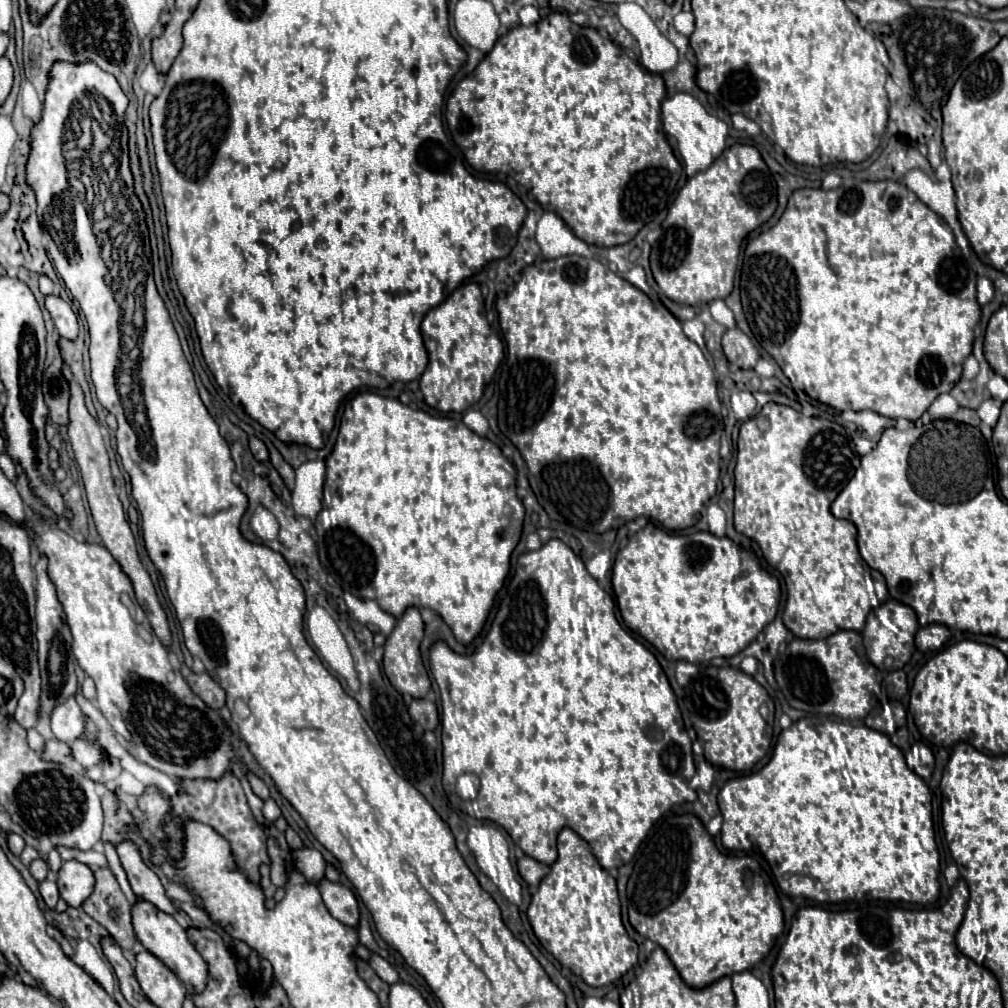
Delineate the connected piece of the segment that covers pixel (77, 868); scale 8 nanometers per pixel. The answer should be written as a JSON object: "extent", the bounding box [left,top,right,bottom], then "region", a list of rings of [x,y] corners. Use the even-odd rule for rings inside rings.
{"extent":[57,860,93,908],"region":[[[65,860],[59,876],[57,876],[57,886],[59,886],[59,894],[61,898],[73,906],[79,908],[83,904],[83,900],[93,892],[93,870],[77,860]]]}

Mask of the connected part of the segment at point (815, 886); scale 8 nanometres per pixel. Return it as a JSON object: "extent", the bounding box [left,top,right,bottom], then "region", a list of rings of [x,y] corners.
{"extent":[717,720,940,904],"region":[[[797,720],[791,728],[781,732],[769,764],[755,774],[745,774],[745,776],[729,780],[720,789],[717,800],[719,800],[719,811],[723,814],[723,830],[721,830],[723,846],[727,850],[746,852],[753,851],[757,847],[757,852],[769,862],[779,888],[791,898],[803,896],[809,900],[831,902],[831,904],[833,902],[863,902],[867,898],[889,900],[889,902],[903,900],[903,902],[915,902],[915,904],[923,904],[921,898],[925,898],[925,904],[929,904],[929,898],[939,898],[937,878],[939,878],[940,860],[937,844],[935,844],[935,834],[933,834],[929,788],[913,770],[907,768],[903,752],[897,746],[893,746],[883,732],[871,730],[867,726],[853,726],[841,720],[827,720],[817,726],[807,720]]]}

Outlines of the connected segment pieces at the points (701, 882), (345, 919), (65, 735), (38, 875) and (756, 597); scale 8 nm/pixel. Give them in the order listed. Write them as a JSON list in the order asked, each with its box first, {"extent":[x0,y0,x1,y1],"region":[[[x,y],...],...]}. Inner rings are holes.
[{"extent":[627,814,785,988],"region":[[[693,814],[663,816],[649,830],[635,854],[633,874],[627,882],[629,922],[651,942],[659,944],[689,988],[707,988],[723,976],[751,970],[763,960],[785,930],[777,890],[751,856],[725,856],[717,850],[705,826]]]},{"extent":[319,878,359,926],"region":[[[323,878],[319,882],[319,892],[323,896],[323,902],[327,910],[341,920],[347,926],[357,926],[359,924],[359,906],[355,894],[341,882],[329,882]]]},{"extent":[51,698,85,742],"region":[[[69,698],[69,700],[65,700],[65,704],[59,704],[57,708],[53,708],[51,730],[53,730],[55,738],[61,742],[71,742],[71,740],[83,736],[85,716],[83,716],[79,704],[75,702],[75,698]]]},{"extent":[29,858,47,882],"region":[[[37,858],[37,860],[33,860],[33,862],[31,862],[29,870],[31,870],[33,878],[35,878],[37,882],[41,882],[41,880],[45,880],[45,876],[47,876],[47,862],[45,862],[45,860],[41,860],[41,858]]]},{"extent":[613,524,781,664],"region":[[[647,524],[619,550],[613,566],[613,590],[629,630],[653,644],[667,660],[687,660],[693,664],[711,658],[731,658],[749,646],[773,622],[781,596],[779,580],[767,574],[751,552],[741,550],[727,536],[717,538],[711,532],[669,534],[657,524]]]}]

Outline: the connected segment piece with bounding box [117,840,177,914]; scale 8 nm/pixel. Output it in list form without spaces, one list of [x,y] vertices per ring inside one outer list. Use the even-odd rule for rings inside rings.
[[[125,840],[123,844],[117,846],[117,854],[121,858],[121,864],[123,864],[125,872],[127,872],[127,878],[129,878],[129,884],[131,884],[133,892],[141,900],[153,904],[157,910],[161,910],[165,914],[175,914],[177,912],[175,906],[165,896],[165,890],[163,890],[157,874],[143,862],[143,858],[139,854],[139,848],[133,842]]]

